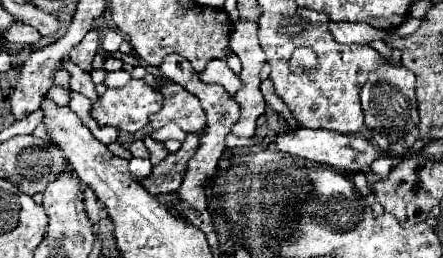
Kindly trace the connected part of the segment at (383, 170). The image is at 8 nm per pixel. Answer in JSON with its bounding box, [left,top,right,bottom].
[371,157,393,177]

